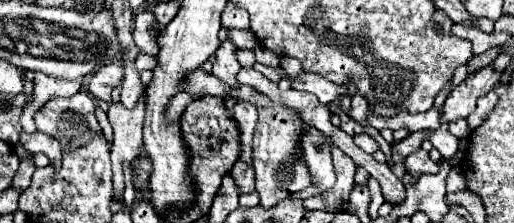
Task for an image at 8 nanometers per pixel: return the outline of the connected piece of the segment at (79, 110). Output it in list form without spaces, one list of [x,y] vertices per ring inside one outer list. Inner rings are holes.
[[[85,92],[69,98],[53,96],[35,114],[35,124],[37,130],[57,138],[63,150],[79,148],[79,144],[87,144],[95,132],[101,134],[95,110],[97,102]]]

